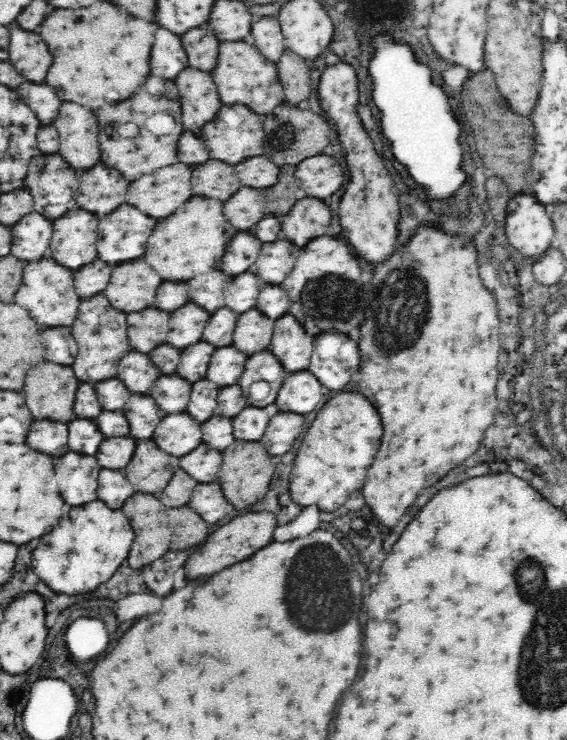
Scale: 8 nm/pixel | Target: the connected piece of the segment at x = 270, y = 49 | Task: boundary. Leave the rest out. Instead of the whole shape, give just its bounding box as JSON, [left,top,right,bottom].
[252,18,286,62]

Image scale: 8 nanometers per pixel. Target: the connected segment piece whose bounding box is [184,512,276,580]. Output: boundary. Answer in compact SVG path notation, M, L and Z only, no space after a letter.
M268 512L246 514L246 516L240 516L240 518L234 518L230 524L226 524L220 530L216 530L214 534L210 534L208 540L202 544L202 548L198 552L194 552L192 558L186 560L186 564L184 564L186 578L196 580L196 578L202 578L202 576L214 576L222 570L230 568L232 564L238 564L238 562L250 558L260 548L264 548L272 542L272 530L274 528L276 528L276 518Z

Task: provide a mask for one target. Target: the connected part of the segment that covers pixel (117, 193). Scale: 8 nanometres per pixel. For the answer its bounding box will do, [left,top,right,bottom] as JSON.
[76,166,128,214]

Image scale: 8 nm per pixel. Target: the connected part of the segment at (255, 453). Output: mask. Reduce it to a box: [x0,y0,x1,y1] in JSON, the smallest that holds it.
[218,439,274,510]

